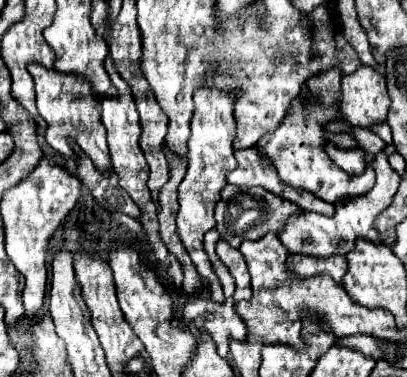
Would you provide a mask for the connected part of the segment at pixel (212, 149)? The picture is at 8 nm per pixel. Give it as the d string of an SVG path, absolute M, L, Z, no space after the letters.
M201 88L195 92L195 114L191 120L191 136L187 140L187 174L179 184L179 214L177 214L177 234L189 252L197 272L203 274L207 288L211 290L211 298L215 302L223 302L223 290L217 274L211 268L211 262L203 250L203 236L211 228L215 228L213 210L217 200L221 200L221 188L227 184L225 174L235 168L233 156L233 138L235 138L235 120L233 120L233 104L235 94L221 92L215 88Z

